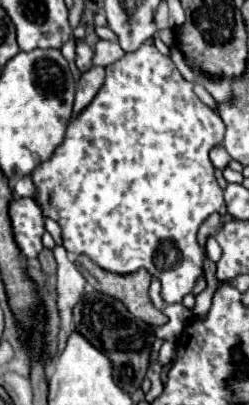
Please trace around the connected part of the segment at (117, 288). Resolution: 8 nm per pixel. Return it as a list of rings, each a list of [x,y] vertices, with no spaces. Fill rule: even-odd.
[[[83,254],[77,256],[75,266],[97,292],[109,294],[111,298],[119,300],[139,320],[151,326],[163,326],[169,322],[169,318],[161,310],[157,310],[149,300],[147,292],[149,292],[151,274],[147,270],[121,276],[99,268],[91,258]]]

